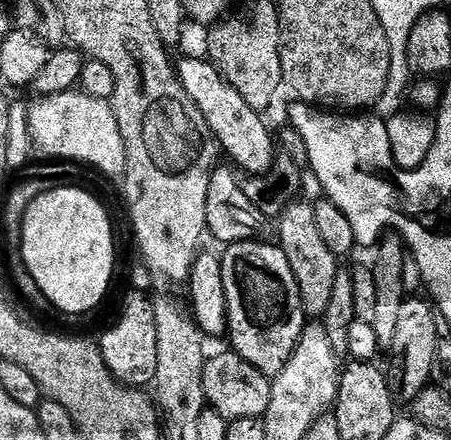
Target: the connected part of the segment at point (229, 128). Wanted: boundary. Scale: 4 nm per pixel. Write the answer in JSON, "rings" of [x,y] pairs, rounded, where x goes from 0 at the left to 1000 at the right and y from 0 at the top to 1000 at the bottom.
{"rings":[[[417,130],[408,141],[397,141],[395,173],[408,193],[412,216],[430,225],[439,252],[457,270],[457,280],[470,291],[470,305],[479,309],[486,336],[497,339],[525,366],[521,373],[534,386],[543,384],[550,398],[588,398],[601,391],[610,375],[612,343],[603,311],[581,273],[579,259],[565,257],[550,241],[545,225],[492,180],[492,170],[479,159],[468,139],[435,130]]]}

